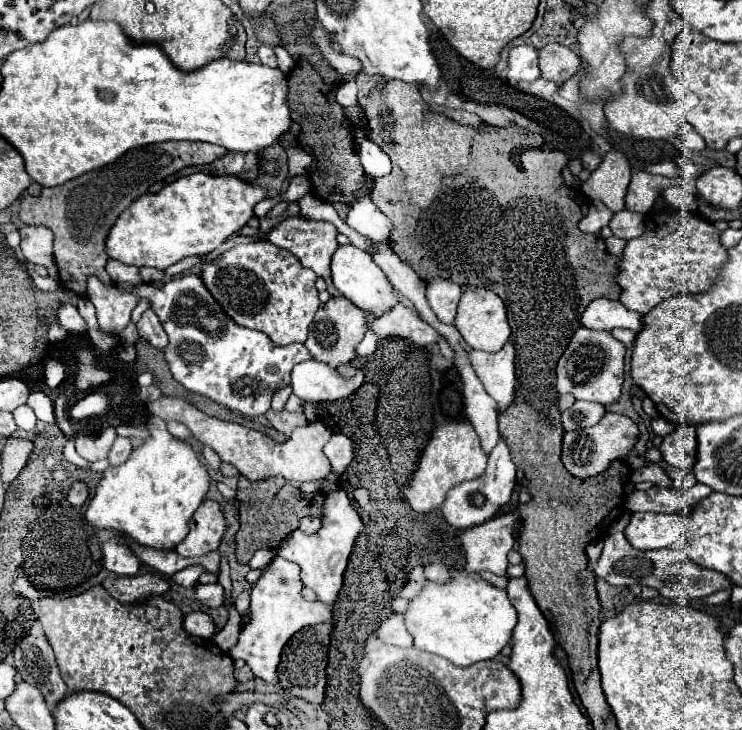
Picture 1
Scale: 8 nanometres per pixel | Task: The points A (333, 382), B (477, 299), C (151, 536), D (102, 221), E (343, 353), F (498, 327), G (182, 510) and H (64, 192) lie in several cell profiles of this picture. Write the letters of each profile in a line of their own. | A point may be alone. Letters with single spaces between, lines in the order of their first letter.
A
B F
C G
D H
E

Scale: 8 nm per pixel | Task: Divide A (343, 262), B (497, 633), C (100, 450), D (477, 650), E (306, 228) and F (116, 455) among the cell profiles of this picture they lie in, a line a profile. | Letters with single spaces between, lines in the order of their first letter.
A
B D
C
E
F

